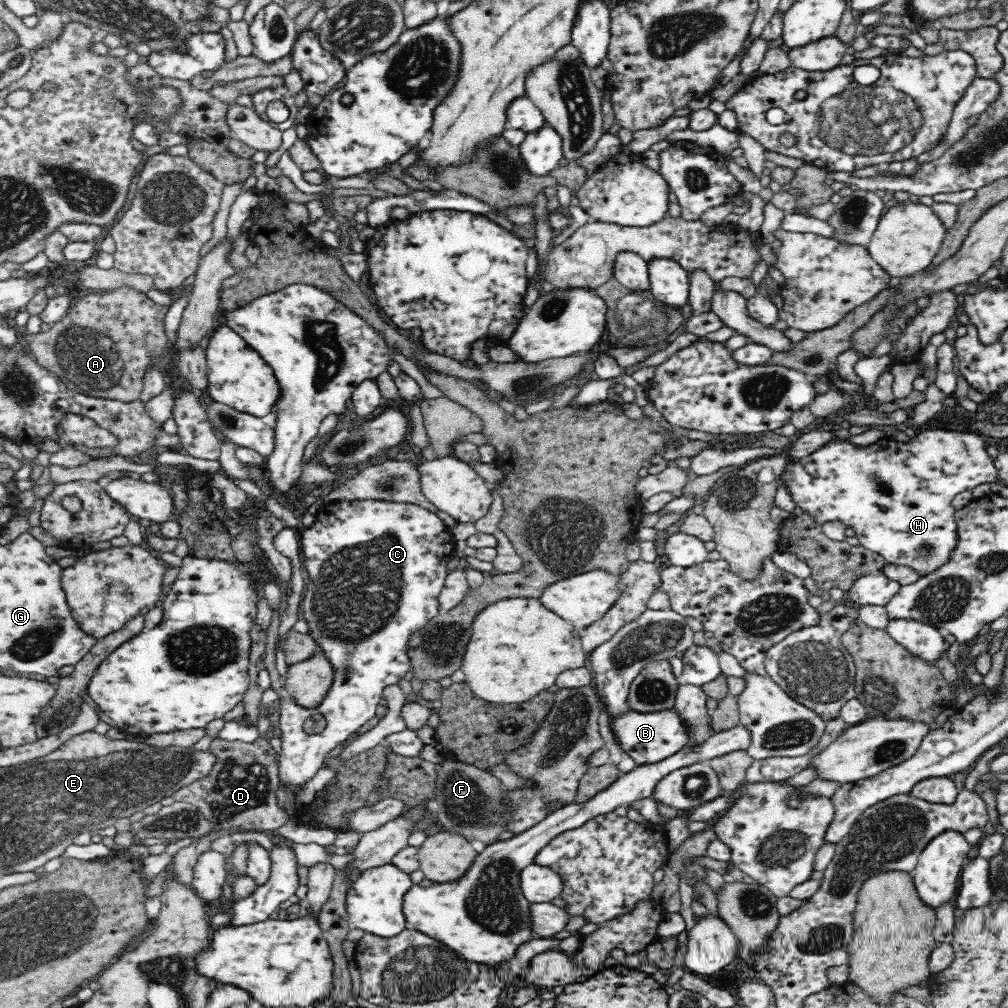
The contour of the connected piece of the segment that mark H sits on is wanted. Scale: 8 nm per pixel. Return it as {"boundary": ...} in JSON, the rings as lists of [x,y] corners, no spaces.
{"boundary":[[[962,411],[956,413],[955,418],[944,420],[942,424],[927,424],[921,427],[915,427],[916,433],[910,436],[906,442],[898,442],[894,437],[883,437],[874,442],[874,444],[858,445],[850,441],[850,438],[840,438],[840,436],[832,436],[830,442],[826,442],[822,447],[817,448],[816,452],[812,452],[810,456],[804,456],[794,462],[789,462],[784,468],[784,472],[780,474],[779,480],[781,486],[785,488],[789,501],[793,502],[798,508],[802,508],[803,512],[811,516],[820,527],[824,527],[827,522],[842,522],[846,529],[852,529],[856,533],[856,538],[860,541],[860,545],[877,555],[883,556],[885,562],[892,564],[906,564],[915,568],[920,576],[927,575],[936,567],[939,567],[950,554],[950,551],[958,542],[958,533],[956,533],[956,522],[954,520],[955,509],[952,507],[954,496],[958,496],[960,492],[976,488],[979,484],[986,484],[996,481],[997,469],[994,462],[990,459],[987,452],[987,442],[985,436],[968,428],[968,424],[973,420]]]}

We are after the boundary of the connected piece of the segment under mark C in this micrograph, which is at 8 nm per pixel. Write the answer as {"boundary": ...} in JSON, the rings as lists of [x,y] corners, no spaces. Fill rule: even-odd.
{"boundary":[[[374,499],[351,501],[324,500],[315,514],[314,524],[312,524],[312,527],[308,527],[301,537],[300,550],[301,561],[304,564],[304,568],[308,571],[310,583],[306,584],[305,587],[306,591],[304,593],[304,599],[301,601],[299,618],[308,621],[310,636],[312,636],[316,644],[326,653],[326,657],[330,659],[330,663],[334,666],[335,680],[328,694],[324,697],[324,700],[321,700],[321,703],[316,705],[316,708],[306,708],[298,704],[296,699],[289,694],[279,698],[276,730],[281,746],[279,759],[277,760],[277,777],[279,778],[279,786],[291,792],[293,798],[300,796],[304,785],[308,784],[316,776],[316,772],[321,769],[325,762],[326,754],[336,748],[336,746],[342,744],[353,732],[356,732],[358,728],[366,724],[376,714],[376,706],[380,704],[380,698],[383,697],[382,689],[388,686],[388,684],[397,684],[411,670],[411,660],[408,656],[408,640],[410,640],[410,636],[414,632],[419,631],[420,628],[424,628],[428,624],[428,621],[440,612],[440,599],[438,599],[438,596],[440,596],[440,592],[444,588],[447,577],[446,563],[454,557],[456,552],[456,541],[449,528],[446,527],[446,524],[442,522],[435,512],[430,512],[427,508],[422,508],[418,504]],[[314,714],[322,714],[322,718],[326,720],[326,727],[322,732],[308,735],[304,733],[304,724]]]}

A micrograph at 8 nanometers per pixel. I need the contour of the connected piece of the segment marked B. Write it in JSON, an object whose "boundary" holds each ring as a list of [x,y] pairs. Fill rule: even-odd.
{"boundary":[[[674,707],[656,712],[628,709],[616,713],[609,719],[609,729],[618,746],[628,753],[637,765],[655,763],[668,758],[682,750],[692,740],[690,725],[680,717],[680,713]]]}

